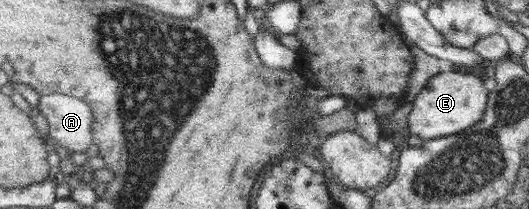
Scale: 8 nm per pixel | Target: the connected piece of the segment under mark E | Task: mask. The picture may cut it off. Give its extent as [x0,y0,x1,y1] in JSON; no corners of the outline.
[410,71,492,141]

